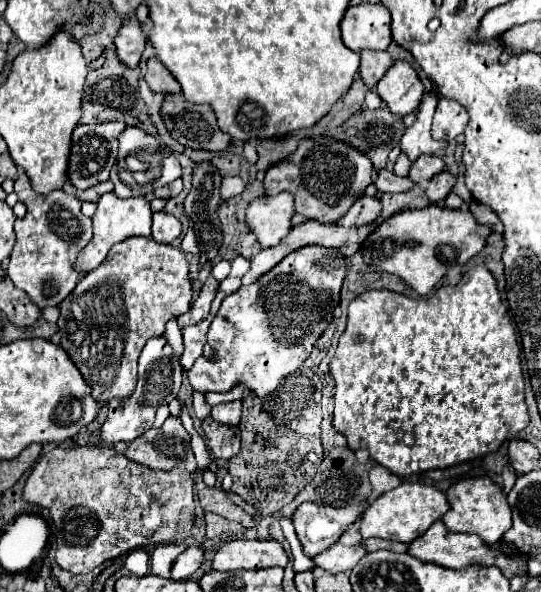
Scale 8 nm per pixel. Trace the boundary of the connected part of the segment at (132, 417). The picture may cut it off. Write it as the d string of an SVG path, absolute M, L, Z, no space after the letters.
M152 338L140 358L138 358L138 386L134 396L130 396L128 400L112 400L108 402L108 416L106 422L100 428L100 440L106 446L114 446L116 442L132 442L134 438L138 438L142 432L146 432L152 422L154 422L154 414L156 408L164 402L168 404L172 398L178 396L182 386L182 366L180 360L174 356L172 348L166 344L166 340L160 338Z

